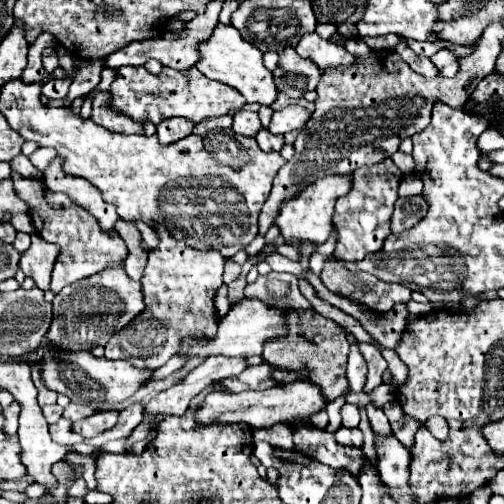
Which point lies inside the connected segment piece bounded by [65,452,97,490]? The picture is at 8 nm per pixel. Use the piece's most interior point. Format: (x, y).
(87, 462)

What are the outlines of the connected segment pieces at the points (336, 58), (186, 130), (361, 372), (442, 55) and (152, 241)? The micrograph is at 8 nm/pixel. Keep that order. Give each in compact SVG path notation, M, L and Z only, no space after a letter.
M317 32L305 34L295 50L299 56L311 58L321 70L327 70L331 66L347 66L347 64L355 62L353 54L349 54L343 46L339 46L331 40L323 40Z
M169 118L157 126L157 136L163 146L173 144L185 136L191 134L195 122L189 122L187 118Z
M351 344L349 360L347 360L347 378L351 384L351 392L363 392L365 388L365 360L359 352L359 344Z
M439 50L435 56L431 56L431 62L439 70L439 74L445 78L453 78L459 70L457 58L451 54L451 50Z
M137 221L133 223L137 225L137 228L141 232L141 236L143 240L146 242L146 244L150 246L151 249L157 248L159 243L159 237L157 233L144 222Z

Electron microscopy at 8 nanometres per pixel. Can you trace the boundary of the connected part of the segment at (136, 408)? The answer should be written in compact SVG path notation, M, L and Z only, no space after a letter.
M131 404L129 408L125 408L125 410L119 414L119 420L117 420L117 424L115 424L113 428L109 428L107 432L103 432L103 434L99 434L99 436L95 436L95 438L89 438L87 444L99 448L99 446L105 444L107 440L127 438L127 436L135 430L135 426L141 422L141 418L143 418L143 406L141 406L141 404Z

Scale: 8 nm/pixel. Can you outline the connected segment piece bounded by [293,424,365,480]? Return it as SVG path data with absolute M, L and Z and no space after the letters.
M301 424L293 430L293 438L295 438L295 446L301 454L305 454L313 460L319 460L323 464L329 464L335 470L349 470L349 474L353 474L353 478L359 480L359 472L365 462L365 456L359 448L341 446L341 444L337 444L337 440L331 432L311 428L305 424Z

